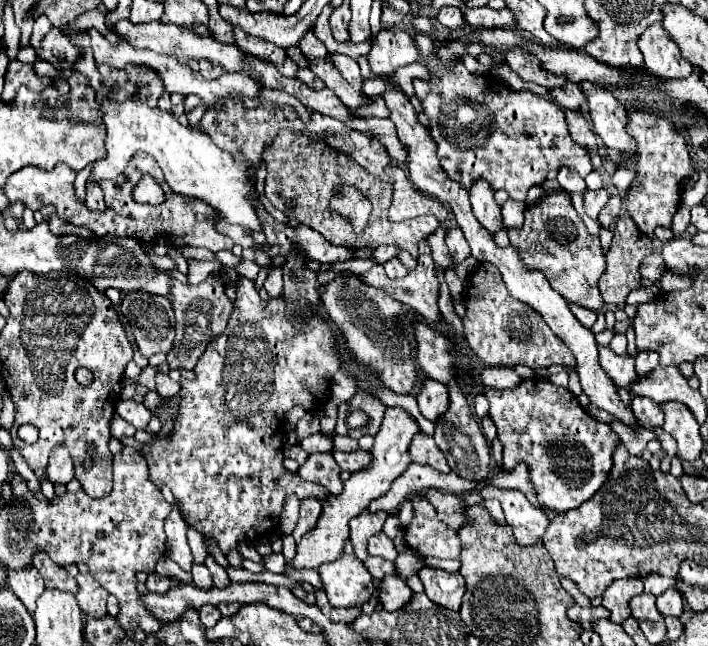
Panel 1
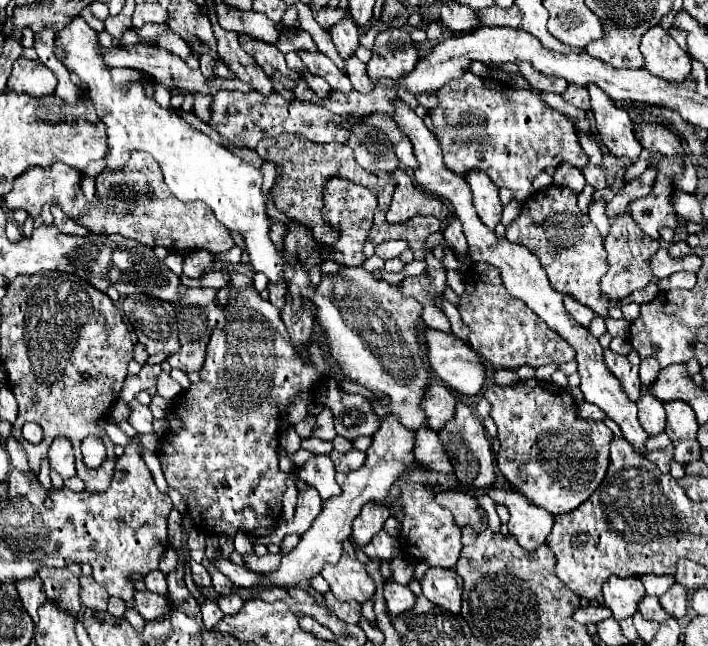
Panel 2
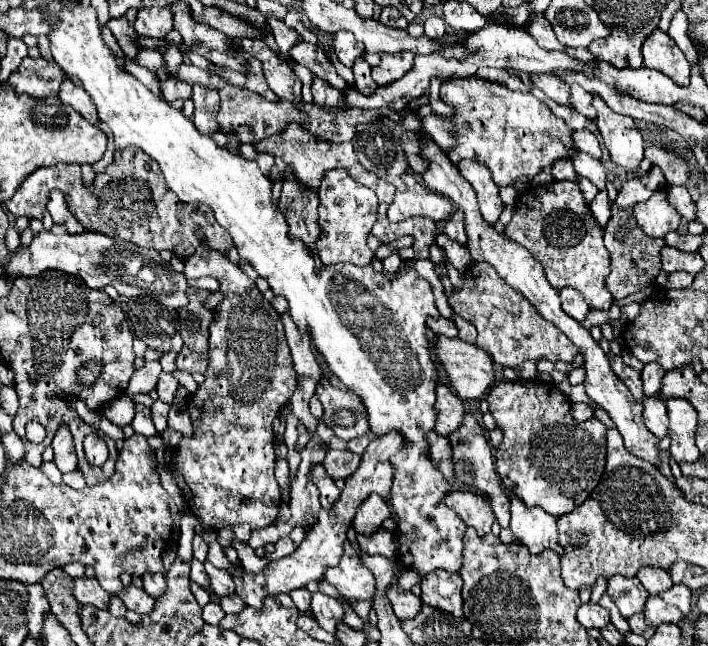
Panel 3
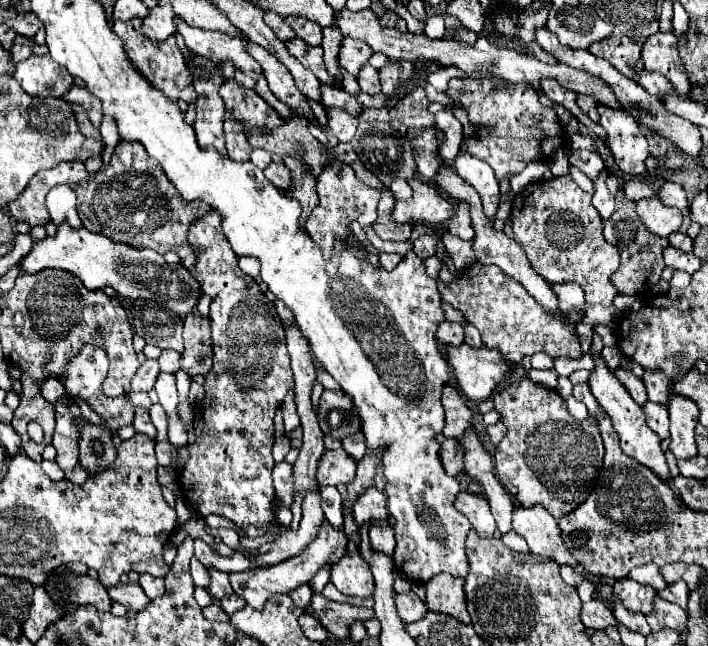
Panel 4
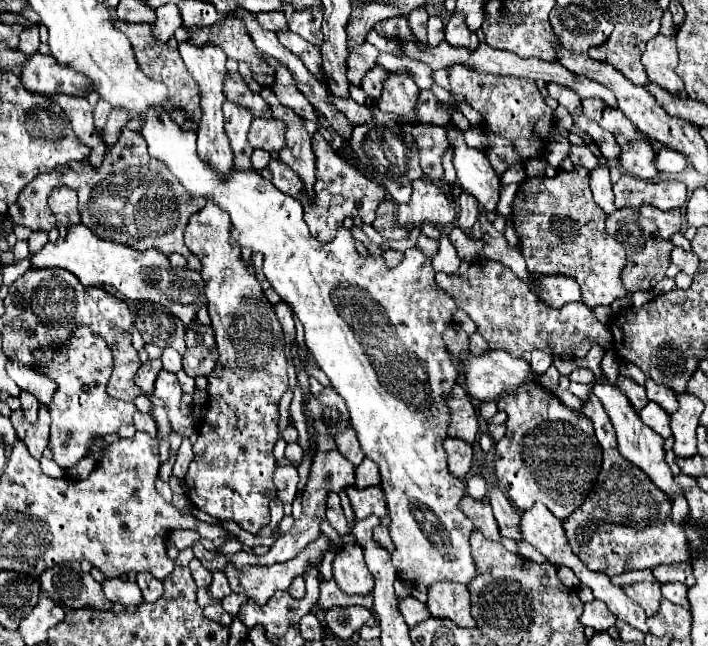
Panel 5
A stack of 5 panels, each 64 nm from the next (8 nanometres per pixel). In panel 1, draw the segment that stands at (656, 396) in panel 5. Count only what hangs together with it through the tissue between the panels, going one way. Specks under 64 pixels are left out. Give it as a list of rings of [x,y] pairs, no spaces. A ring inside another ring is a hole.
[[[640,350],[636,354],[636,372],[638,372],[638,376],[644,376],[644,372],[650,372],[656,366],[658,366],[658,352]]]

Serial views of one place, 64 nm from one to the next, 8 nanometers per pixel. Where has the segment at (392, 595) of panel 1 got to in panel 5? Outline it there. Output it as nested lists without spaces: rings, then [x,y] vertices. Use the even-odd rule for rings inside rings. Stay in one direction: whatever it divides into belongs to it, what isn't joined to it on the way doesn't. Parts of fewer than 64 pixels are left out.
[[[414,596],[402,598],[400,604],[398,604],[398,608],[400,608],[400,614],[404,616],[404,620],[406,620],[408,626],[414,626],[414,624],[430,618],[430,612],[428,612],[426,604],[422,604],[420,600],[416,600]]]

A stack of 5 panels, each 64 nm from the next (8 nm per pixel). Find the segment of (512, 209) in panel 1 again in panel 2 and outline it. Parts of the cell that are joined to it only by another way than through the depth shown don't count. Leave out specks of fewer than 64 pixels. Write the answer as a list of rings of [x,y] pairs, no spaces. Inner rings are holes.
[[[510,200],[506,206],[504,206],[504,212],[502,212],[502,224],[504,226],[510,226],[516,218],[520,216],[520,204],[516,204],[516,200]]]

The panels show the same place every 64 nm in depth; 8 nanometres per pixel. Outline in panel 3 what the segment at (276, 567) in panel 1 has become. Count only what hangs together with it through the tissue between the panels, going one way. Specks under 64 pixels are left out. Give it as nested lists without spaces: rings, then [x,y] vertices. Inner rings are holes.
[[[234,540],[234,548],[238,550],[240,564],[242,564],[244,572],[248,572],[248,574],[256,574],[256,572],[268,568],[270,560],[268,560],[268,558],[260,558],[260,556],[256,556],[254,550],[252,550],[248,544],[242,544],[242,542]]]

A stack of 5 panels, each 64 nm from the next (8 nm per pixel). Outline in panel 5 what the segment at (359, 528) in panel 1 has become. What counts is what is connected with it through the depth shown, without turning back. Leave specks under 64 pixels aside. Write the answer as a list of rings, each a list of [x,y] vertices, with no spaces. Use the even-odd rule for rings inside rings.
[[[348,486],[346,494],[350,498],[350,504],[358,520],[368,518],[370,514],[376,514],[378,518],[386,516],[386,500],[384,500],[384,492],[380,486],[368,486],[364,490]]]

